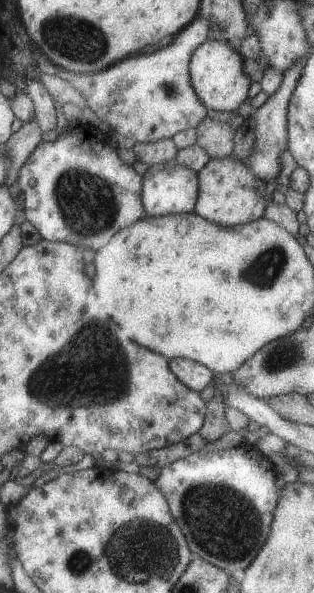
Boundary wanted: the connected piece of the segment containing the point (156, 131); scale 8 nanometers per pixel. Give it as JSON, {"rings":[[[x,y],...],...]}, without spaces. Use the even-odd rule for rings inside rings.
{"rings":[[[195,17],[167,43],[148,49],[111,68],[97,73],[76,73],[63,67],[53,72],[66,80],[85,98],[96,116],[110,126],[116,137],[125,136],[135,143],[152,143],[171,138],[175,133],[195,129],[206,117],[206,106],[197,98],[188,73],[188,62],[192,50],[208,39],[210,22],[203,17]]]}

